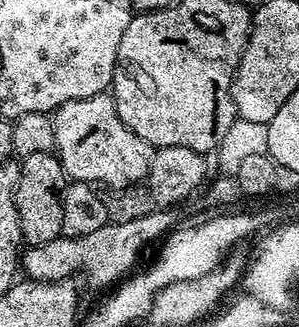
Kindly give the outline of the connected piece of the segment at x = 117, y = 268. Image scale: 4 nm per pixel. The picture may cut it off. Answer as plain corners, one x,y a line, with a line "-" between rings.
154,210
147,214
147,218
107,223
95,230
95,234
87,234
83,238
62,236
46,244
26,247
23,252
24,275
31,280
65,282
76,272
82,272
91,287
108,289
126,279
138,267
137,259
144,254
148,244
156,245
174,227
173,215
169,210

